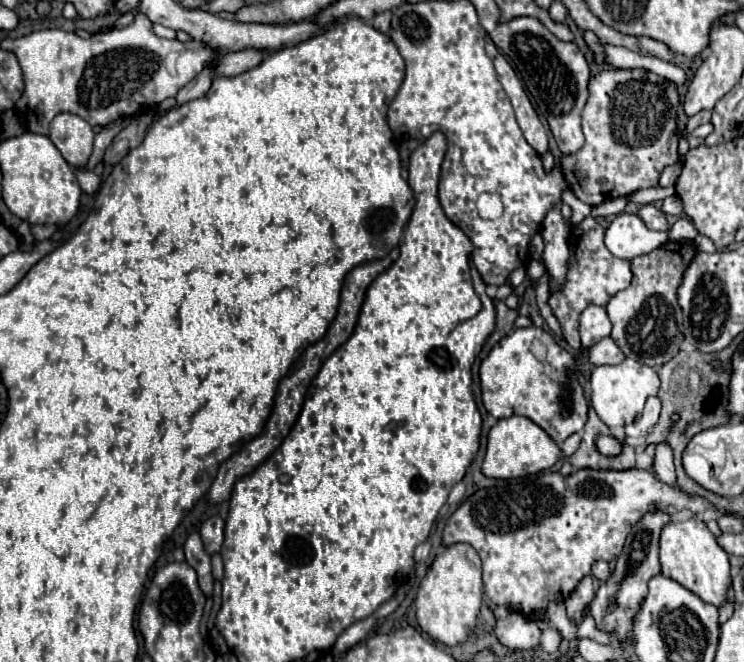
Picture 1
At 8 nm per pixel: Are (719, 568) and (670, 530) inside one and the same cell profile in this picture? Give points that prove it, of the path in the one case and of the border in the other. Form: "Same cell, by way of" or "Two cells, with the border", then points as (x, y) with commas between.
Same cell, by way of (687, 542)

